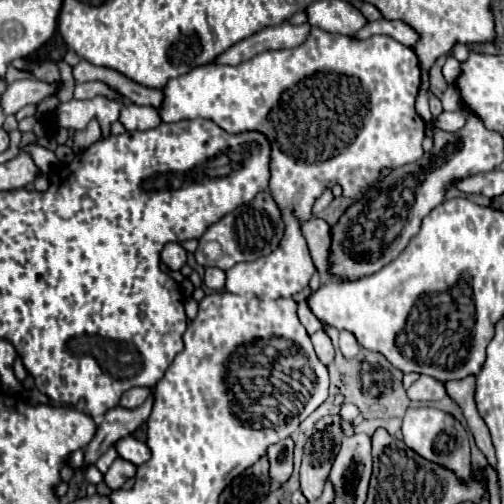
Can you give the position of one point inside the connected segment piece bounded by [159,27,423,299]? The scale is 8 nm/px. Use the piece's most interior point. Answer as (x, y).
(337, 111)

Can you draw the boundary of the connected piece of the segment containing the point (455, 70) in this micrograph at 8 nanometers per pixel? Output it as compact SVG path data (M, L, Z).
M449 57L445 67L443 67L443 77L447 79L447 83L455 83L455 79L459 77L459 61L455 57Z

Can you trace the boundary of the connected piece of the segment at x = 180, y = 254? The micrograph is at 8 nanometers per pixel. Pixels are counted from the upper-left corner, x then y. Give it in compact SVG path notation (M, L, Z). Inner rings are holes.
M167 243L161 251L161 261L171 269L171 271L179 271L185 261L187 261L187 253L179 243Z

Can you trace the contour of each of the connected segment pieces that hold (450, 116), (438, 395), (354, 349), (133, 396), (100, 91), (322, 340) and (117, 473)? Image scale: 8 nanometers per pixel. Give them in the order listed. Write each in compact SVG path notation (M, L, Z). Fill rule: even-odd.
M453 111L453 113L441 113L439 117L437 117L437 121L433 121L433 125L435 127L439 127L439 129L443 129L443 131L459 131L463 125L465 125L465 117L459 113L459 111Z
M421 375L409 389L407 389L407 397L411 401L439 401L447 395L445 385L435 381L433 377Z
M341 331L341 337L339 337L339 349L343 353L343 357L347 359L353 359L357 353L359 353L359 343L355 341L355 335L353 333L347 333L347 331Z
M131 387L127 393L123 393L119 405L125 409L135 409L135 407L143 405L143 401L149 397L149 393L151 393L151 389L147 389L147 387Z
M91 81L91 83L79 83L75 85L75 99L93 99L97 95L105 95L109 99L121 99L123 97L115 91L111 91L105 83L99 83L99 81Z
M323 329L311 335L311 343L313 343L315 353L321 359L321 363L327 365L333 361L333 345L331 345L331 339L327 337L327 333Z
M117 457L117 459L113 461L113 465L109 467L109 471L105 473L105 483L107 483L107 487L111 487L111 489L121 489L127 479L135 477L135 473L137 473L137 467L135 467L133 463Z

